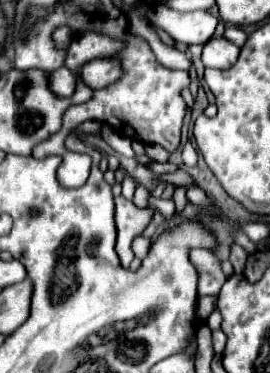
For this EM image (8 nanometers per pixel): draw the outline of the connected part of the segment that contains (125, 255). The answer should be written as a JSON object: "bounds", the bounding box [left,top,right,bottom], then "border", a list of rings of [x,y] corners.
{"bounds":[114,195,152,269],"border":[[[124,195],[116,197],[116,213],[114,213],[114,221],[116,221],[116,229],[118,229],[116,253],[118,253],[124,269],[128,269],[130,261],[134,259],[130,243],[138,233],[142,233],[146,229],[150,217],[152,217],[152,209],[138,209]]]}

